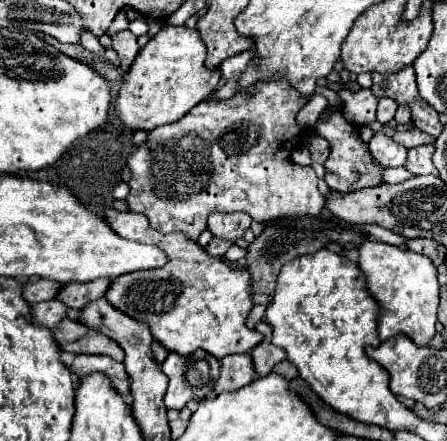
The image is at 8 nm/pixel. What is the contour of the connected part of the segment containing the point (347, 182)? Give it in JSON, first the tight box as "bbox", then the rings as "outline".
{"bbox":[316,111,384,193],"outline":[[[334,111],[328,121],[318,121],[316,125],[316,131],[320,137],[324,137],[328,143],[330,143],[330,157],[328,161],[324,163],[326,167],[326,183],[330,189],[334,191],[342,191],[342,193],[350,193],[350,191],[356,191],[356,189],[362,189],[362,187],[376,187],[376,185],[382,185],[382,173],[384,173],[384,167],[380,167],[374,157],[370,155],[370,149],[368,145],[360,139],[360,133],[358,129],[348,123],[340,111]]]}

